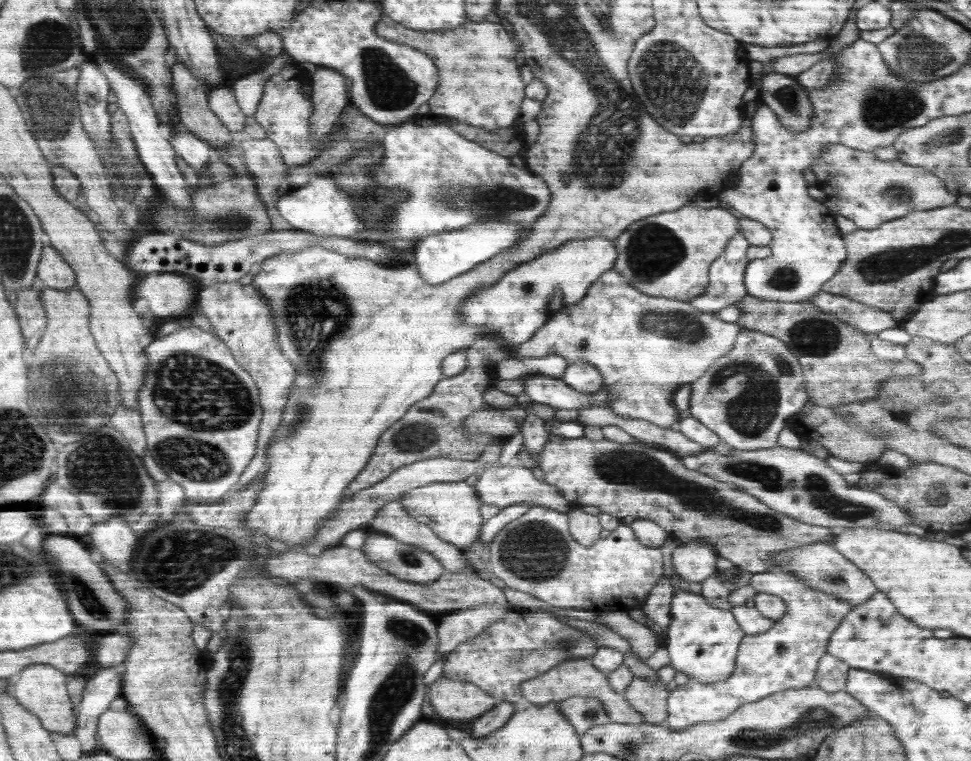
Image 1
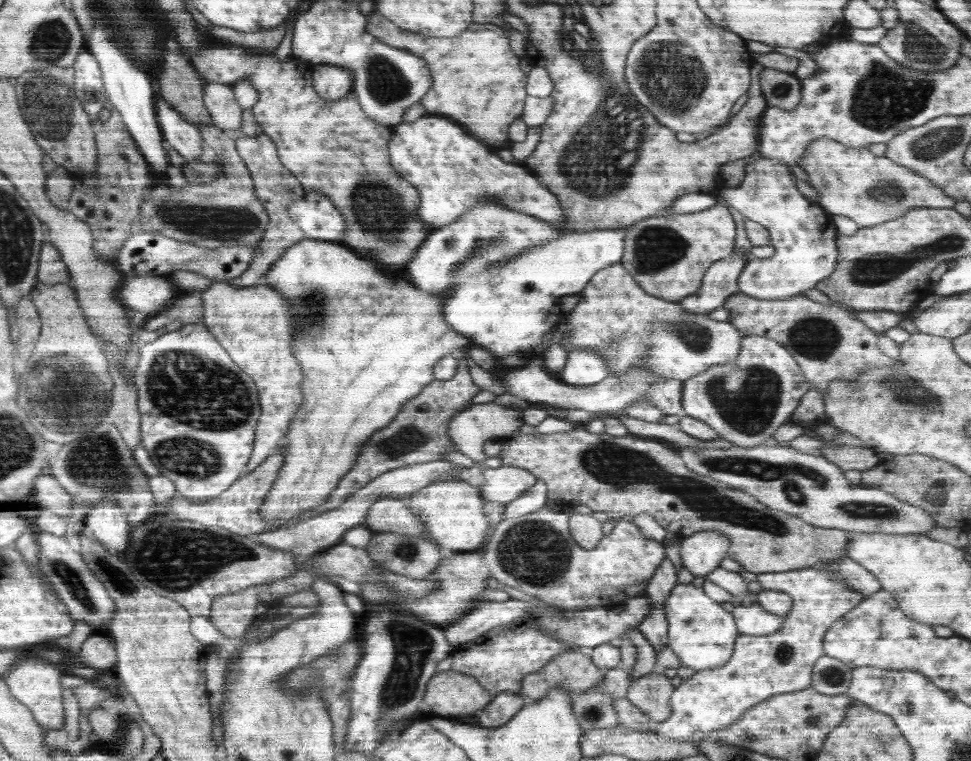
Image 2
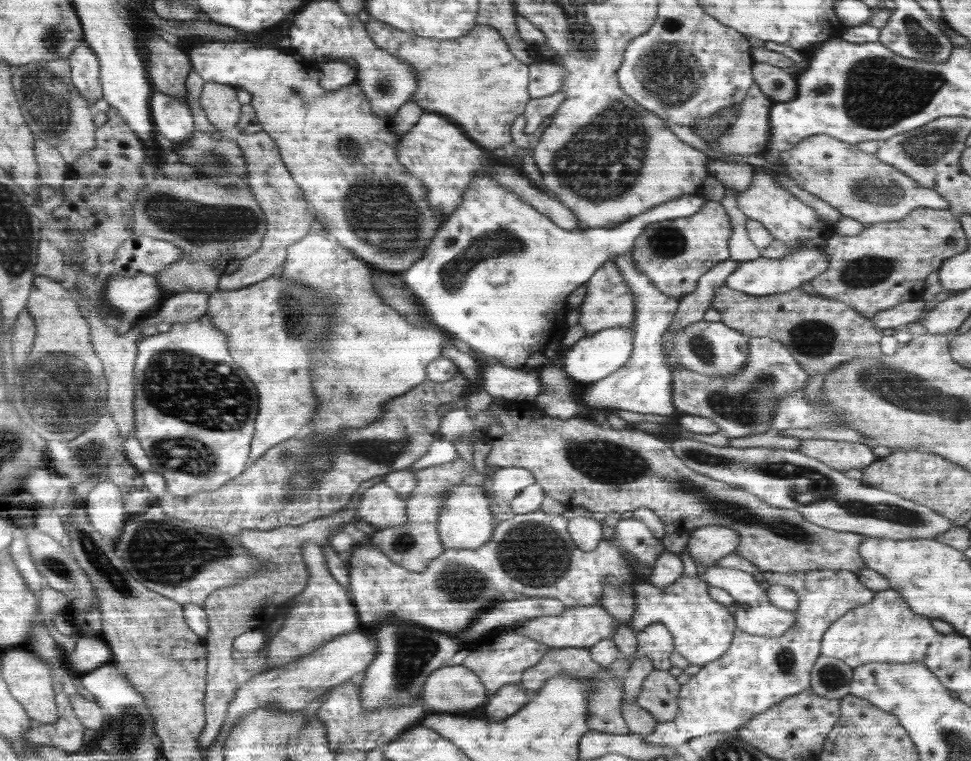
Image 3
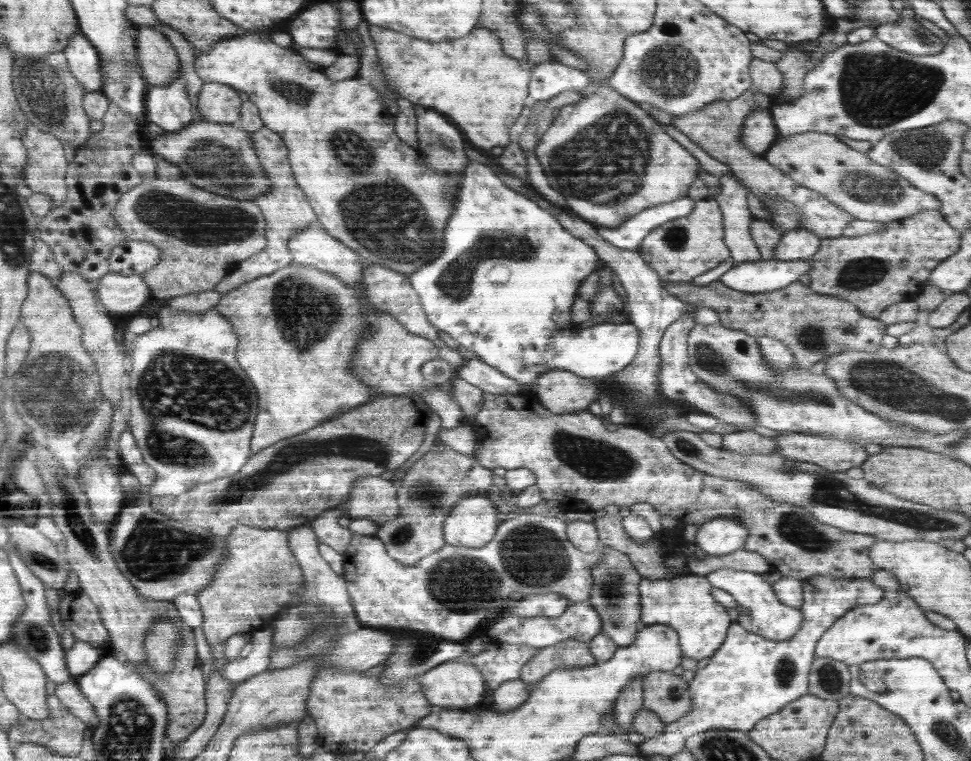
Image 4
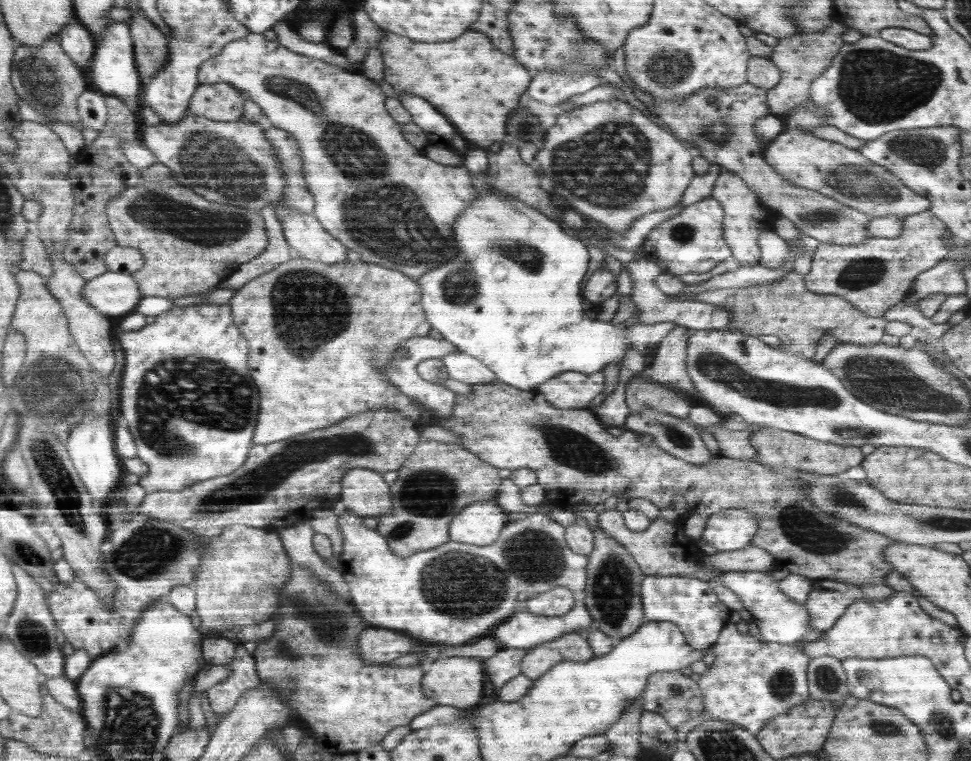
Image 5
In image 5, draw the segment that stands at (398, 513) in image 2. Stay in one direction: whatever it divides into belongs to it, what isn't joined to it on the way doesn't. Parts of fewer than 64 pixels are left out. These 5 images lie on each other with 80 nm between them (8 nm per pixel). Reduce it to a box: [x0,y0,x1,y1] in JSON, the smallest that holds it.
[340,468,391,516]

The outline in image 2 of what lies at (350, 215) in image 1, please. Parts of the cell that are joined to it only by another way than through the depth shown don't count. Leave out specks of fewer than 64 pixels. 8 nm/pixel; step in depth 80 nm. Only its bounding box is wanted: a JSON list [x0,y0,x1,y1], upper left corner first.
[289,192,348,241]

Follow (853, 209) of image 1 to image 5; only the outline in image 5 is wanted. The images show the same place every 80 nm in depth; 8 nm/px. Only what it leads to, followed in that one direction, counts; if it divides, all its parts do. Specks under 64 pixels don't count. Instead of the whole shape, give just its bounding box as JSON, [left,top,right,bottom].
[763,128,930,219]

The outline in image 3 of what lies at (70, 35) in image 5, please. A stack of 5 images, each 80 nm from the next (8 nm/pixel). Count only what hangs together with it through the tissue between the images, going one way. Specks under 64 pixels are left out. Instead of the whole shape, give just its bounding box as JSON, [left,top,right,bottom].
[67,41,103,106]

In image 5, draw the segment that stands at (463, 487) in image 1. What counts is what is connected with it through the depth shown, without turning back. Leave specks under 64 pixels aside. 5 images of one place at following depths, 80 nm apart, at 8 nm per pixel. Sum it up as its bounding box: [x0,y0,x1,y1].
[449,500,507,546]

